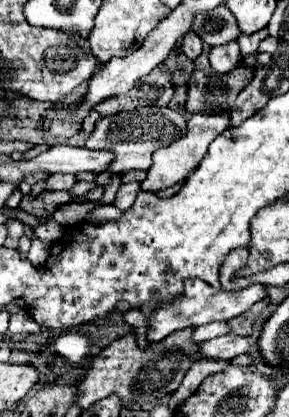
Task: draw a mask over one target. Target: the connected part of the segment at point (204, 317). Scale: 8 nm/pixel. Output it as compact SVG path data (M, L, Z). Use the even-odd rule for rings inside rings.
M188 279L188 281L184 281L184 293L182 293L180 301L174 301L172 305L160 305L154 309L154 313L148 321L146 339L150 343L156 343L156 341L162 341L166 335L170 335L178 329L184 329L184 327L198 327L198 325L204 325L210 321L228 321L228 319L238 317L240 313L248 311L254 303L258 303L264 297L268 297L268 289L264 285L250 285L246 289L228 293L224 289L216 291L212 285L208 285L202 279Z

